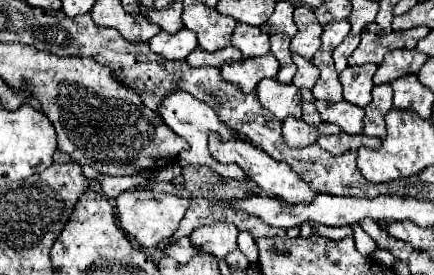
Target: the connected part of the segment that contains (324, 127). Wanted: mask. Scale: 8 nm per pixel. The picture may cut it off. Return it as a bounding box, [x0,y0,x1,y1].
[282,117,342,147]

